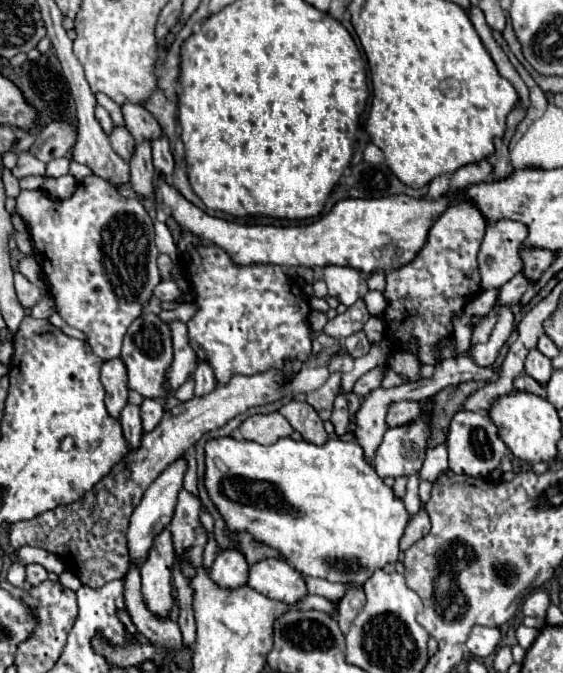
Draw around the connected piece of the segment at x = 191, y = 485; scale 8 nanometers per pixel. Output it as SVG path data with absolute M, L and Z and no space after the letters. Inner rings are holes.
M186 453L184 457L188 461L188 469L186 469L186 475L184 475L184 489L190 491L192 495L198 495L198 487L196 487L196 457L194 457L194 453Z

